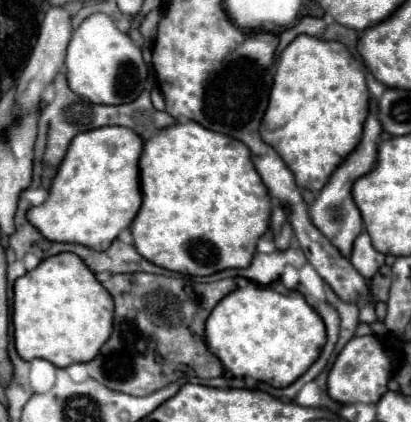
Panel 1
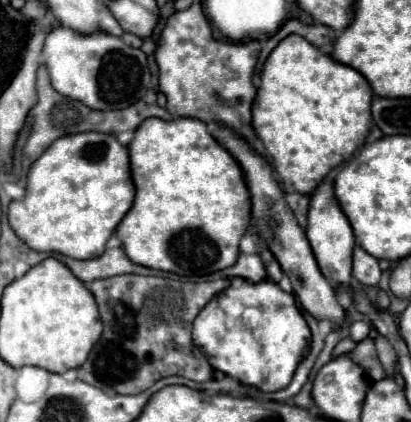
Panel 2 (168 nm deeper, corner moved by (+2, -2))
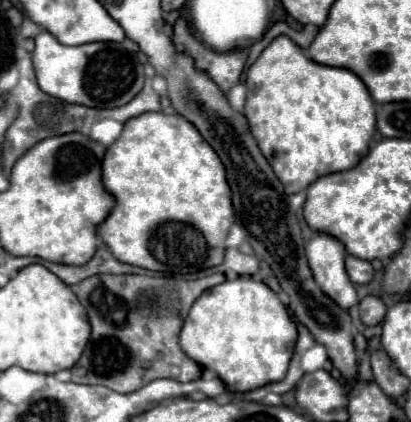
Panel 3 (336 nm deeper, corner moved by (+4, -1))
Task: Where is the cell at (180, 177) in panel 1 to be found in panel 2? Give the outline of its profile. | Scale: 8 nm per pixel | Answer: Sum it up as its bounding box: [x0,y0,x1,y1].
[115,117,251,277]

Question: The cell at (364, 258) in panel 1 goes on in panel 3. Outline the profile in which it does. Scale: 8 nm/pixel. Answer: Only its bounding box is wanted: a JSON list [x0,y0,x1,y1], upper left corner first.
[345,256,373,284]

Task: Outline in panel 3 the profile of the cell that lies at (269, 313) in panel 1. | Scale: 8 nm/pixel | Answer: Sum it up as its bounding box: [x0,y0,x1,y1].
[179,276,297,392]

